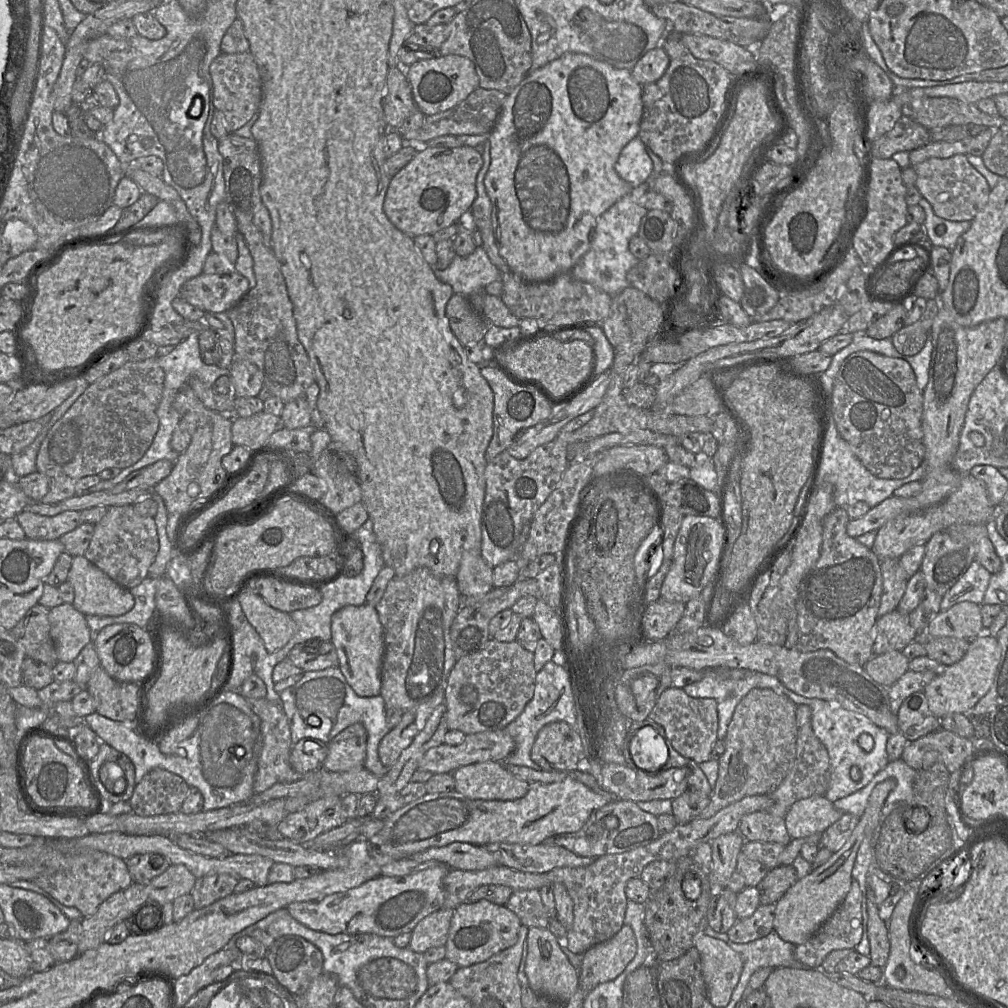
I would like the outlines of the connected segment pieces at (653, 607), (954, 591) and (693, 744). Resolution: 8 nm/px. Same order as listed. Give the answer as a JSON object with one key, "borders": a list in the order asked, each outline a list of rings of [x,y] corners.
{"borders":[[[[662,597],[647,604],[643,624],[650,641],[663,640],[674,630],[686,609],[684,602],[669,602]]],[[[973,561],[966,573],[942,597],[941,611],[948,610],[961,602],[983,604],[984,594],[988,587],[991,574],[979,562]]],[[[669,687],[660,695],[648,719],[662,726],[674,750],[683,757],[697,764],[711,759],[718,731],[718,707],[714,699],[694,698],[682,688]]]]}

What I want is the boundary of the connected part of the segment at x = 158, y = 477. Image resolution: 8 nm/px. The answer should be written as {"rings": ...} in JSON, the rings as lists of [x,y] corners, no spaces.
{"rings":[[[159,460],[149,466],[130,473],[121,483],[110,491],[120,493],[132,489],[153,490],[153,488],[172,471],[174,463],[169,460]]]}

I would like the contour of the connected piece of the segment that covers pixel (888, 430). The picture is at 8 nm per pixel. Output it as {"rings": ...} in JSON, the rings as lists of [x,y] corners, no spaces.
{"rings":[[[862,350],[842,362],[833,383],[832,415],[841,437],[876,477],[907,478],[923,463],[923,396],[912,366],[904,359]]]}

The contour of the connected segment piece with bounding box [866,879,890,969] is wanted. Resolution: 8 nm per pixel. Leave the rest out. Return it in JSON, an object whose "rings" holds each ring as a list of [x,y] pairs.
{"rings":[[[866,879],[868,909],[868,939],[871,964],[884,968],[890,954],[890,941],[886,922],[879,916],[878,905],[873,902],[873,890]]]}

